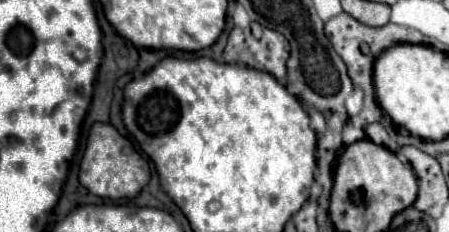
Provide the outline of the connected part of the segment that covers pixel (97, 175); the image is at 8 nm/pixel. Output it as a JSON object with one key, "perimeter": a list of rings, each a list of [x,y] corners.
{"perimeter":[[[95,123],[91,127],[87,149],[79,169],[79,181],[91,193],[99,197],[109,197],[109,199],[135,197],[149,183],[149,177],[151,177],[149,173],[151,173],[149,163],[135,151],[129,139],[119,135],[119,131],[111,123]]]}

